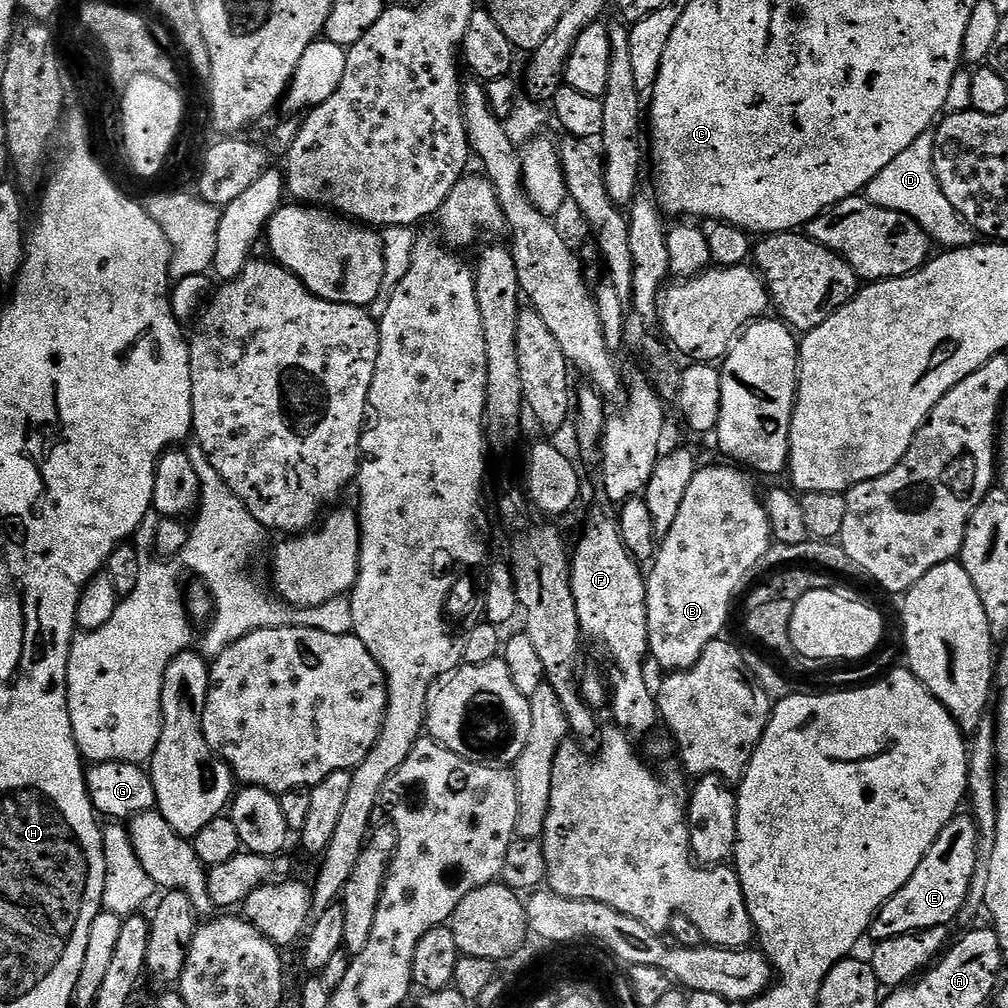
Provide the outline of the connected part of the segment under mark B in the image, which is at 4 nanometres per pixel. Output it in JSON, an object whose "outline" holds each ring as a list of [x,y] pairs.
{"outline":[[[731,463],[728,464],[712,464],[709,468],[697,467],[694,479],[690,481],[690,486],[686,489],[686,494],[682,498],[682,507],[678,510],[674,526],[670,526],[668,533],[659,541],[658,551],[650,564],[652,569],[647,569],[646,572],[648,581],[648,597],[646,598],[646,606],[648,607],[648,651],[651,659],[653,661],[656,659],[664,667],[664,670],[683,670],[694,666],[694,662],[698,662],[698,658],[702,658],[702,650],[706,650],[706,646],[710,646],[712,640],[721,639],[723,632],[720,631],[728,624],[728,611],[732,608],[732,599],[735,598],[740,583],[751,574],[752,567],[767,554],[768,547],[773,547],[774,544],[772,522],[766,512],[761,493],[759,491],[756,493],[756,484],[751,480],[753,477],[747,471],[741,470]]]}

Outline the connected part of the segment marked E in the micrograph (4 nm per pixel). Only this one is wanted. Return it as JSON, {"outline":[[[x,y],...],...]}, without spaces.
{"outline":[[[958,814],[953,820],[945,826],[942,834],[938,834],[938,838],[934,842],[934,846],[930,846],[930,850],[926,850],[926,858],[922,858],[922,862],[918,862],[918,870],[914,870],[914,874],[910,874],[910,882],[906,882],[906,886],[902,886],[902,890],[898,890],[898,894],[894,894],[894,898],[890,898],[878,910],[878,914],[872,919],[872,927],[870,929],[870,936],[873,936],[873,941],[879,942],[886,938],[898,938],[902,934],[910,934],[911,932],[921,932],[927,928],[939,928],[941,926],[951,925],[951,920],[955,918],[960,912],[960,907],[963,909],[968,902],[968,895],[972,889],[972,880],[978,875],[979,866],[982,864],[982,850],[980,854],[980,844],[982,845],[982,837],[980,834],[980,827],[976,825],[976,818],[971,814]]]}

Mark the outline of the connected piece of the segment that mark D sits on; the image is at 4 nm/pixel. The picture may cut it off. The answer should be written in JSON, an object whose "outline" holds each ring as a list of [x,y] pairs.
{"outline":[[[927,135],[919,136],[905,152],[894,158],[894,162],[890,162],[890,166],[886,166],[886,170],[882,170],[880,176],[870,181],[866,195],[874,206],[898,210],[914,218],[914,222],[921,224],[941,249],[969,248],[977,243],[978,234],[970,222],[966,222],[966,218],[962,218],[962,214],[950,206],[950,198],[942,194],[942,186],[934,174],[934,150]]]}

